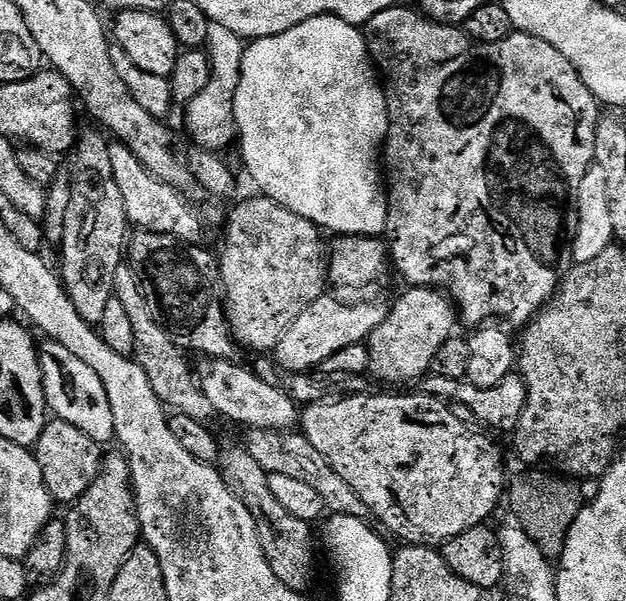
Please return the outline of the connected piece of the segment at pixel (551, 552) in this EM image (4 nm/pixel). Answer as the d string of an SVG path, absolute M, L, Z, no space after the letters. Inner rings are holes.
M534 467L511 478L506 501L507 504L510 503L510 509L517 518L515 519L517 524L536 541L546 559L551 561L560 559L566 544L567 533L584 506L585 500L581 495L579 484L569 476Z

